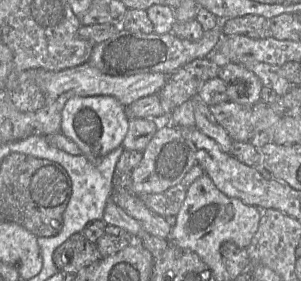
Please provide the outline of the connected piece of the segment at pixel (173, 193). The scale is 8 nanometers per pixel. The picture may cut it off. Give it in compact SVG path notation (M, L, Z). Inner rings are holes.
M196 163L177 185L161 193L137 196L156 214L162 217L176 217L185 200L188 188L203 174L203 169Z

